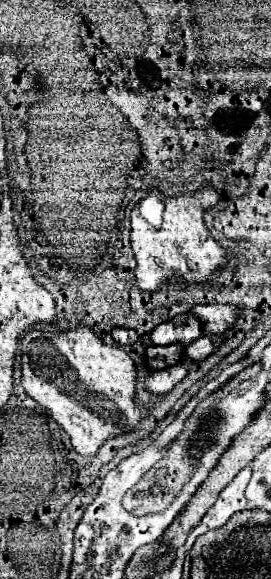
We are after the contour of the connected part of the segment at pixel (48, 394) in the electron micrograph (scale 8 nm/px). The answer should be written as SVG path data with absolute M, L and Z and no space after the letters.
M77 324L65 332L25 332L21 348L21 386L49 410L53 420L69 434L81 456L95 456L99 446L121 432L133 430L147 408L133 402L135 364L121 348L105 344L91 326Z

